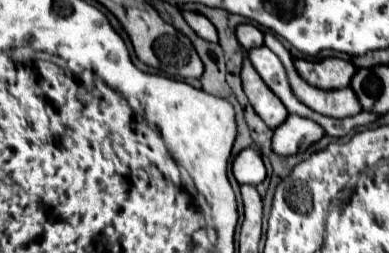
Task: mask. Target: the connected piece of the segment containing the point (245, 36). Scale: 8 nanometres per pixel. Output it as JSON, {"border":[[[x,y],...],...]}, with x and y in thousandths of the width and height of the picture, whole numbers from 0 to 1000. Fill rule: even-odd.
{"border":[[[612,99],[607,107],[607,146],[612,146],[612,170],[627,194],[653,194],[653,186],[674,186],[679,178],[674,123],[658,115],[653,99]]]}

